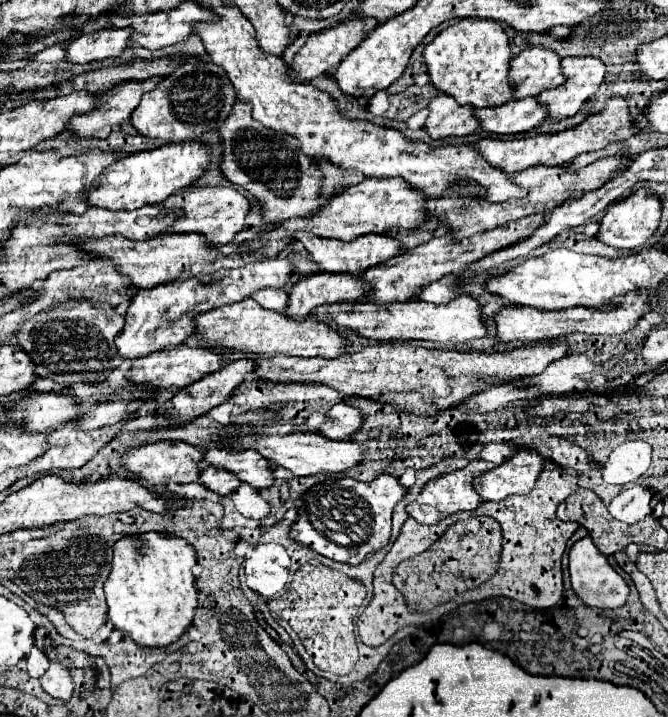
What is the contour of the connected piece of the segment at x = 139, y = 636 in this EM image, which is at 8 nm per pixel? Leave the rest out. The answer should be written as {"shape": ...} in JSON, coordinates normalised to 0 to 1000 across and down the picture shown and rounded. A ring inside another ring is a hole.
{"shape":[[[220,742],[175,753],[166,798],[157,809],[160,859],[172,879],[196,887],[214,904],[250,901],[268,893],[295,848],[295,820],[286,801],[292,784],[289,762],[262,748]]]}

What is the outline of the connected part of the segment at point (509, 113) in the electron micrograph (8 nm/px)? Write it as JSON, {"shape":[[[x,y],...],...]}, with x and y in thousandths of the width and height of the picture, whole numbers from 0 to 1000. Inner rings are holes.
{"shape":[[[804,134],[789,139],[762,139],[747,151],[711,151],[723,184],[780,187],[810,173],[819,162],[819,148],[810,148]]]}

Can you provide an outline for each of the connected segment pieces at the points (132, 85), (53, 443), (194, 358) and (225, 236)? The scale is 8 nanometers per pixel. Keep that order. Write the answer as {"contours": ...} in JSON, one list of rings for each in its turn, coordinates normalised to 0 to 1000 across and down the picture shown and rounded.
{"contours":[[[[229,106],[226,112],[190,112],[190,117],[175,117],[172,123],[160,126],[151,134],[151,151],[130,159],[130,162],[112,162],[100,184],[109,184],[115,190],[145,190],[160,192],[169,179],[184,173],[196,165],[202,151],[211,142],[211,134],[223,126],[229,126],[244,106]]],[[[106,591],[82,600],[73,605],[73,625],[64,636],[49,642],[34,653],[37,664],[55,661],[55,658],[82,658],[97,653],[121,653],[130,642],[142,636],[142,630],[157,622],[172,605],[181,603],[184,591],[154,594],[145,600],[121,603],[112,600]]],[[[268,480],[256,488],[238,488],[238,491],[229,491],[226,497],[214,497],[214,499],[205,499],[196,510],[196,522],[193,527],[205,536],[226,536],[232,541],[277,541],[301,527],[307,527],[310,522],[319,522],[325,519],[328,513],[334,513],[340,508],[340,502],[334,502],[334,494],[316,488],[316,485],[307,485],[307,483],[292,483],[292,485],[283,485],[277,480]]],[[[283,259],[283,262],[274,262],[274,268],[262,268],[262,273],[250,276],[244,282],[247,290],[253,293],[265,293],[265,290],[274,290],[274,301],[268,301],[262,307],[262,312],[253,318],[253,324],[295,324],[295,326],[307,326],[310,335],[322,343],[331,343],[331,340],[343,340],[349,338],[352,326],[364,318],[367,312],[367,304],[373,298],[373,279],[349,265],[349,262],[292,262],[292,259]]]]}

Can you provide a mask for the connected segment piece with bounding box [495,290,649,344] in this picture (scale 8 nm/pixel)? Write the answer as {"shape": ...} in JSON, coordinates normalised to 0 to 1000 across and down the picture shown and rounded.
{"shape":[[[942,407],[939,413],[927,416],[927,430],[900,435],[888,430],[846,430],[837,435],[807,435],[801,430],[756,430],[750,432],[741,446],[744,446],[744,471],[747,474],[783,474],[786,480],[801,480],[804,474],[813,471],[834,471],[846,469],[855,463],[870,463],[870,466],[936,466],[942,463],[954,446],[969,435],[969,410],[966,407]]]}

